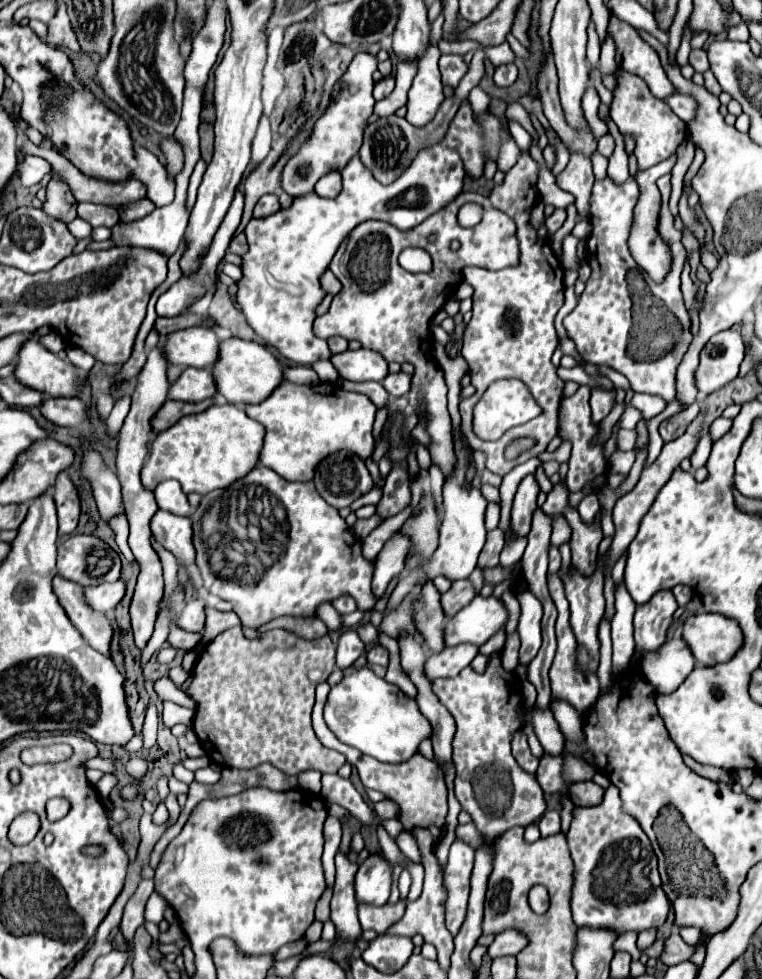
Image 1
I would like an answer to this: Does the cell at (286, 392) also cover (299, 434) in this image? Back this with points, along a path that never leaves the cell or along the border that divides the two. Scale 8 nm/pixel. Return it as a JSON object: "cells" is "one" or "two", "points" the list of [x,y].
{"cells":"one","points":[[289,403]]}

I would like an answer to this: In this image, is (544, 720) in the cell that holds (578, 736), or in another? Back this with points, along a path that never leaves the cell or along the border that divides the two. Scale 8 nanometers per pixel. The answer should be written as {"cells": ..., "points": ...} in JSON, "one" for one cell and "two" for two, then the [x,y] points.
{"cells":"two","points":[[550,707],[554,714],[555,720],[559,724],[561,732],[565,736],[566,741]]}

